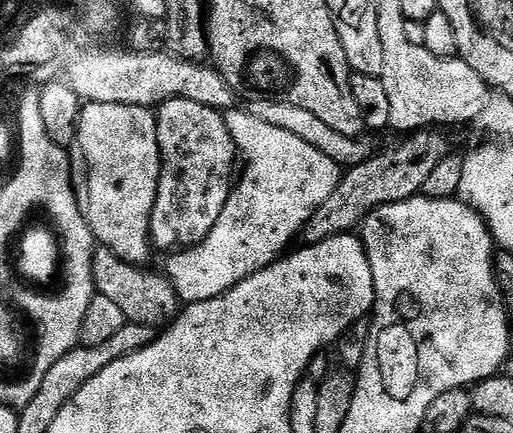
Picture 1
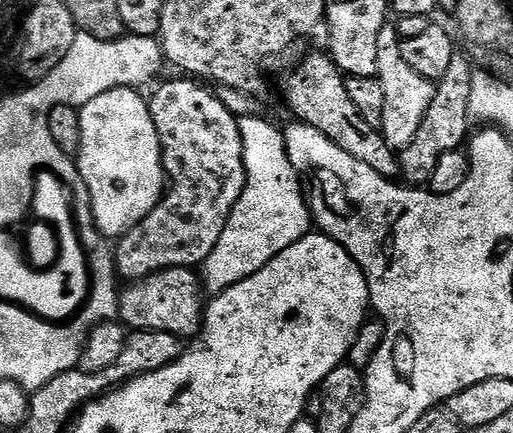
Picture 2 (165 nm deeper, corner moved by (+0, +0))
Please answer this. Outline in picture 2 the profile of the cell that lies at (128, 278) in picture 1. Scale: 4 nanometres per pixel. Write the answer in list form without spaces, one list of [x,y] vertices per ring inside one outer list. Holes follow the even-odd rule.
[[[168,268],[165,272],[156,272],[153,276],[145,276],[127,285],[128,289],[120,292],[120,306],[118,316],[129,329],[158,330],[169,332],[181,338],[192,338],[203,329],[206,317],[205,289],[202,287],[202,280],[199,275],[195,276],[192,268]]]

